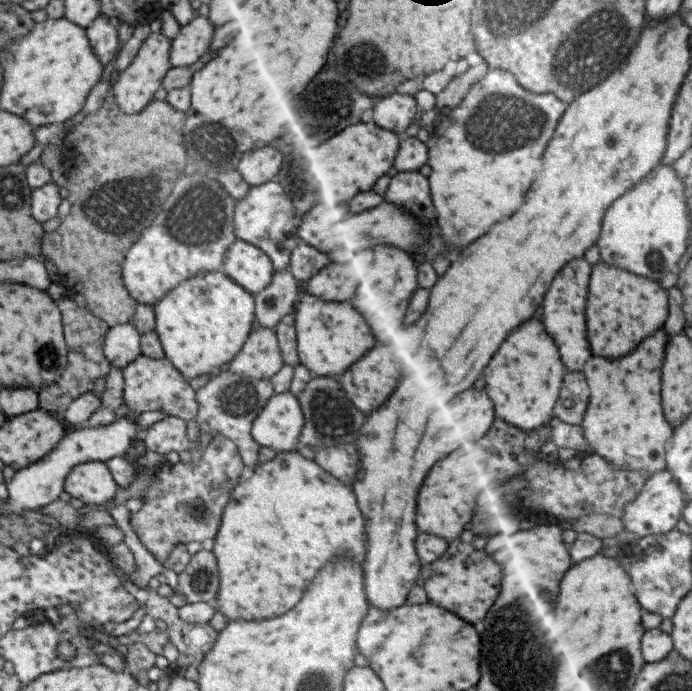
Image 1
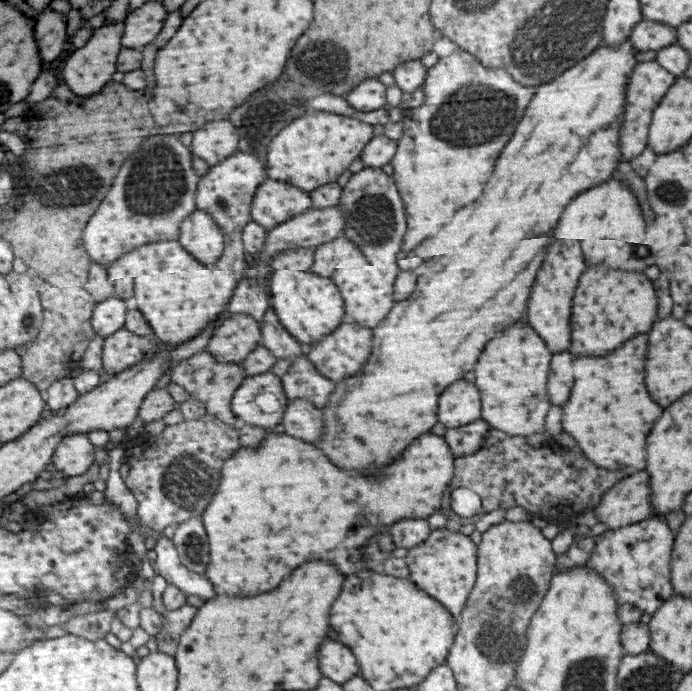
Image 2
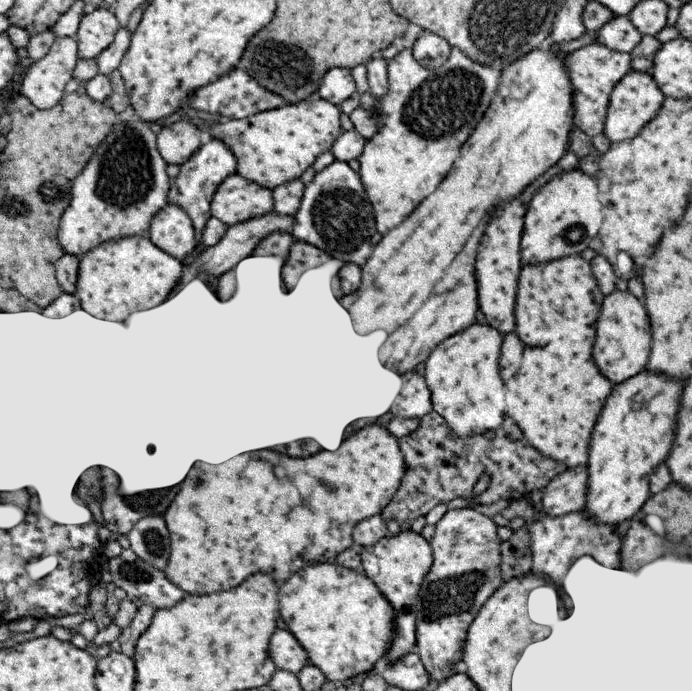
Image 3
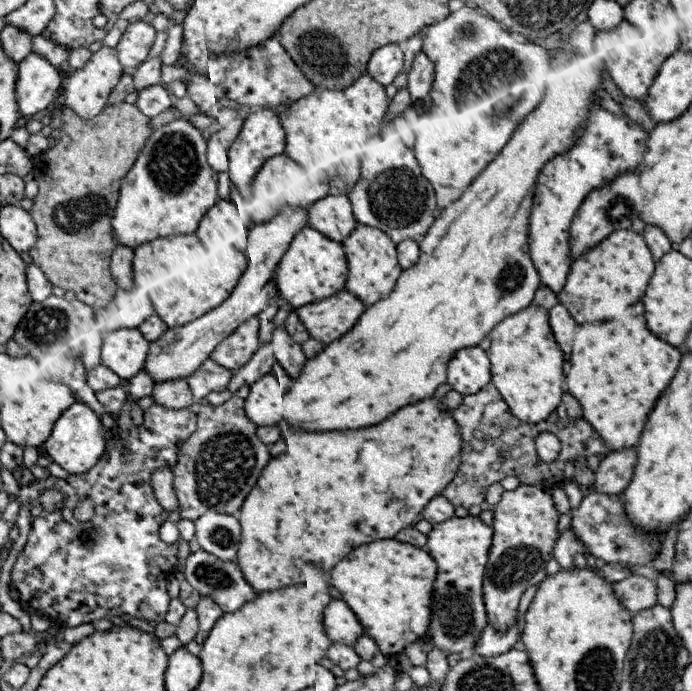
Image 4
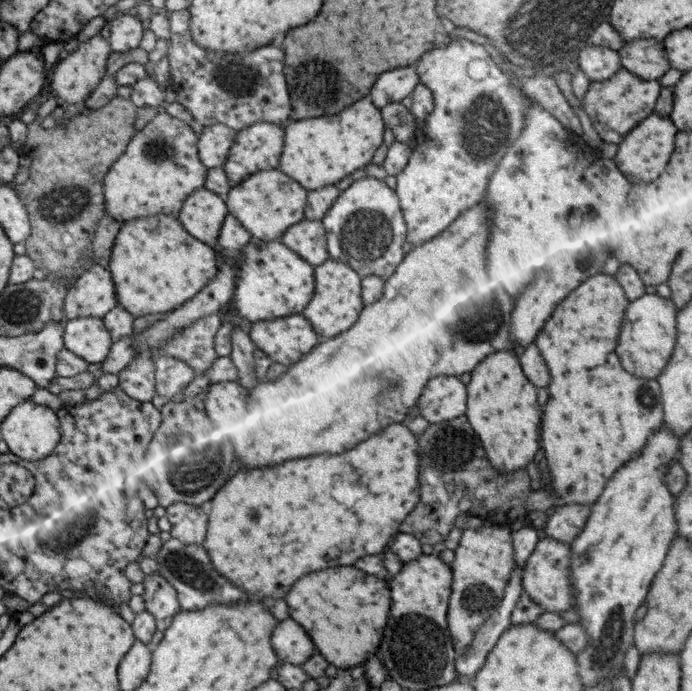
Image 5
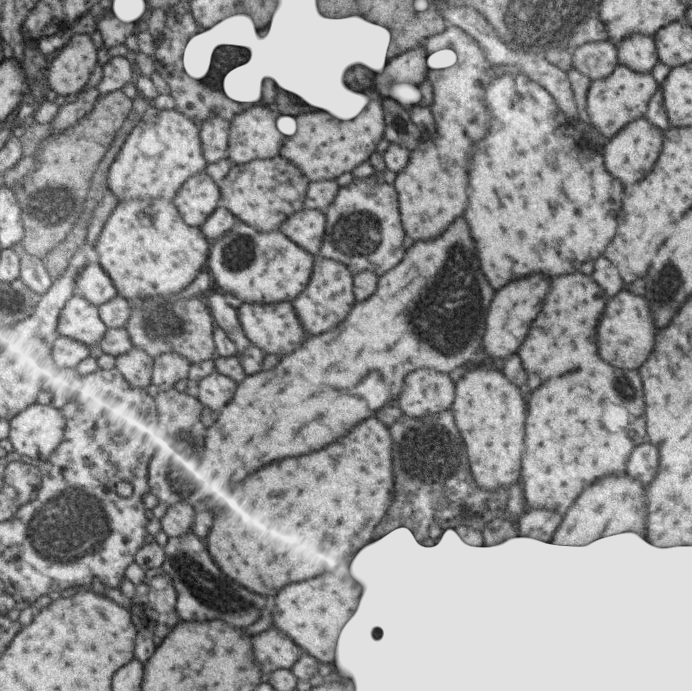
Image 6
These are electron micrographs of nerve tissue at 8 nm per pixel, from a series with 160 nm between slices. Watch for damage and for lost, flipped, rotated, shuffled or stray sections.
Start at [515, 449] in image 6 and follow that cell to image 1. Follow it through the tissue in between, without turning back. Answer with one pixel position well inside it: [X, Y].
[524, 378]

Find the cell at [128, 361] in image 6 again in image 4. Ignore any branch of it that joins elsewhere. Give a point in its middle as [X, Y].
[171, 395]

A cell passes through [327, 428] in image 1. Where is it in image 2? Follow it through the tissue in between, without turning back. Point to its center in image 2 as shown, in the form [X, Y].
[302, 382]

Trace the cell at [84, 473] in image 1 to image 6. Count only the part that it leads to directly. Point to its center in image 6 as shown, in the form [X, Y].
[36, 431]

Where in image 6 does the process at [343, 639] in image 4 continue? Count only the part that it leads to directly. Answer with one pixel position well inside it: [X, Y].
[271, 650]

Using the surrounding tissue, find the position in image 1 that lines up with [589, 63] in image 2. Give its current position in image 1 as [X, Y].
[625, 73]

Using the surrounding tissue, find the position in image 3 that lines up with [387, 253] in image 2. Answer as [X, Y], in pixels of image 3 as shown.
[358, 245]

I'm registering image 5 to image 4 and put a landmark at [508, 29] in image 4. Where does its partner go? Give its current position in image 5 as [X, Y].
[510, 66]

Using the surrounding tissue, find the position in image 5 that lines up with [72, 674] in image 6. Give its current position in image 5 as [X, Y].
[72, 667]

